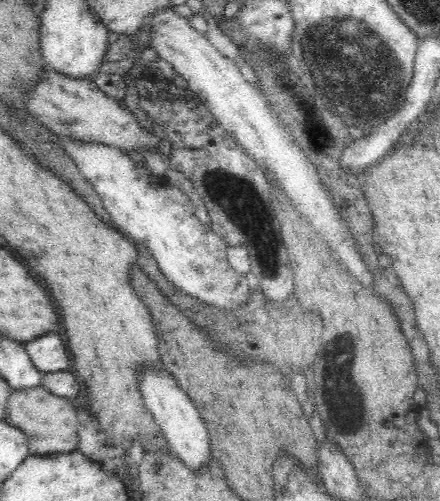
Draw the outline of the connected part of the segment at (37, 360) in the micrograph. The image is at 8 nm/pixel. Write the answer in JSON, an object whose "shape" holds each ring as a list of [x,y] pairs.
{"shape":[[[42,335],[25,343],[32,364],[43,373],[64,371],[70,365],[64,341],[58,335]]]}

